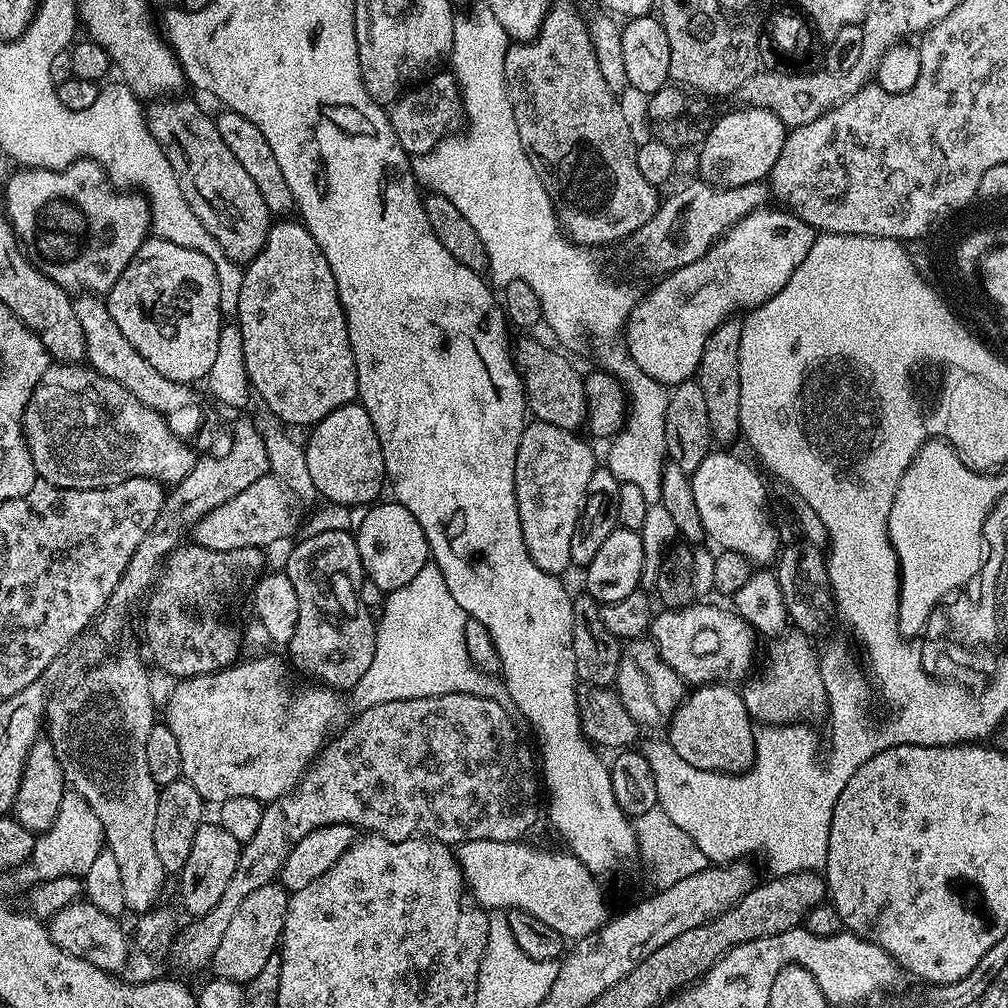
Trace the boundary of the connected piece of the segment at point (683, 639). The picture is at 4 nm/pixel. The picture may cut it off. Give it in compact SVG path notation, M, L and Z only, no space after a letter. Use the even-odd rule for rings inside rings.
M693 602L687 608L657 611L652 618L650 636L661 658L688 686L743 681L758 660L758 633L735 611L727 612L716 604Z

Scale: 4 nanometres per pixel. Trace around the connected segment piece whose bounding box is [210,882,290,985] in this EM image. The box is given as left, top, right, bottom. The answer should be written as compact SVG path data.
M273 882L243 899L212 956L210 968L215 975L245 985L250 978L254 978L254 974L262 971L262 966L266 966L277 951L280 935L284 932L289 895L288 889Z

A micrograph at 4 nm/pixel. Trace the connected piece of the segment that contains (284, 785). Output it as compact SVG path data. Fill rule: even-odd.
M257 655L255 658L248 658L248 661L245 659L243 662L237 662L231 667L223 668L220 672L211 672L201 676L185 676L177 683L176 689L170 694L168 703L163 705L163 719L167 723L170 734L174 734L174 739L178 742L180 775L183 779L190 782L190 786L194 786L194 790L198 790L200 797L209 805L219 806L226 803L230 798L252 796L258 801L267 802L269 800L277 800L280 796L285 796L302 779L308 767L312 765L313 760L320 753L320 749L328 743L333 733L343 728L346 723L346 715L344 716L346 700L345 697L344 700L340 697L343 695L337 689L329 688L327 684L319 682L305 682L293 671L287 659L279 660L278 657L272 655Z

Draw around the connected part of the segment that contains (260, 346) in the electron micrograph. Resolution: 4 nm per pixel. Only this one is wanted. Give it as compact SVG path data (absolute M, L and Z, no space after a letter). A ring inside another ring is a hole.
M277 219L268 231L260 253L244 268L242 294L238 294L235 319L242 330L242 350L246 354L249 383L285 425L315 426L319 420L326 418L326 414L357 399L358 374L354 366L354 350L350 346L338 286L334 282L330 262L326 262L326 254L322 254L318 242L314 242L310 230L299 219Z

